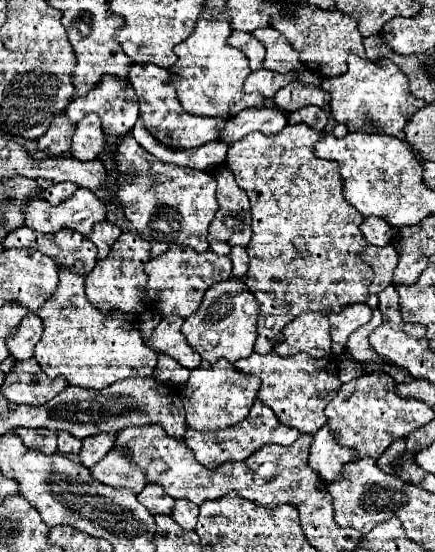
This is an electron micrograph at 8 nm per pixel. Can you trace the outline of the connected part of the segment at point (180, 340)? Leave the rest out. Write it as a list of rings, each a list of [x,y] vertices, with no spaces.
[[[162,318],[160,324],[152,330],[152,336],[146,340],[146,346],[150,346],[154,352],[162,352],[166,356],[172,356],[180,366],[184,368],[198,368],[202,358],[196,350],[190,348],[184,334],[180,332],[184,324],[184,318]]]

